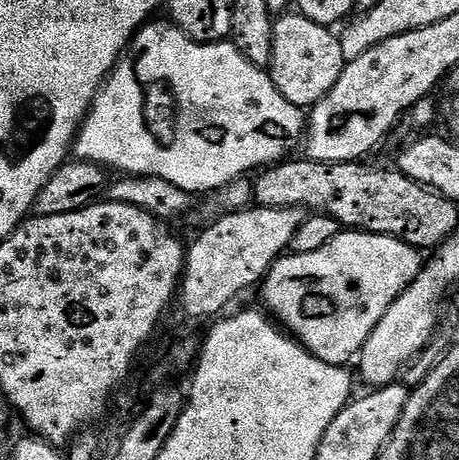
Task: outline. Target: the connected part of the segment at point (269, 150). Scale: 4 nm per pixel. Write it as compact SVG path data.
M149 20L137 31L132 39L131 45L124 51L123 57L116 62L116 66L108 75L107 81L101 87L92 101L92 108L88 110L88 116L84 119L84 124L80 126L79 133L76 134L74 153L81 161L89 161L95 165L103 165L109 171L117 169L118 174L133 177L157 177L158 179L170 180L187 191L194 189L219 190L228 185L231 181L239 181L251 169L259 170L261 167L275 165L287 158L292 148L299 146L306 137L306 113L303 108L295 106L294 103L283 97L282 92L274 87L271 75L261 66L250 63L242 51L232 44L231 40L226 41L192 41L186 34L172 24L171 20L156 21Z

